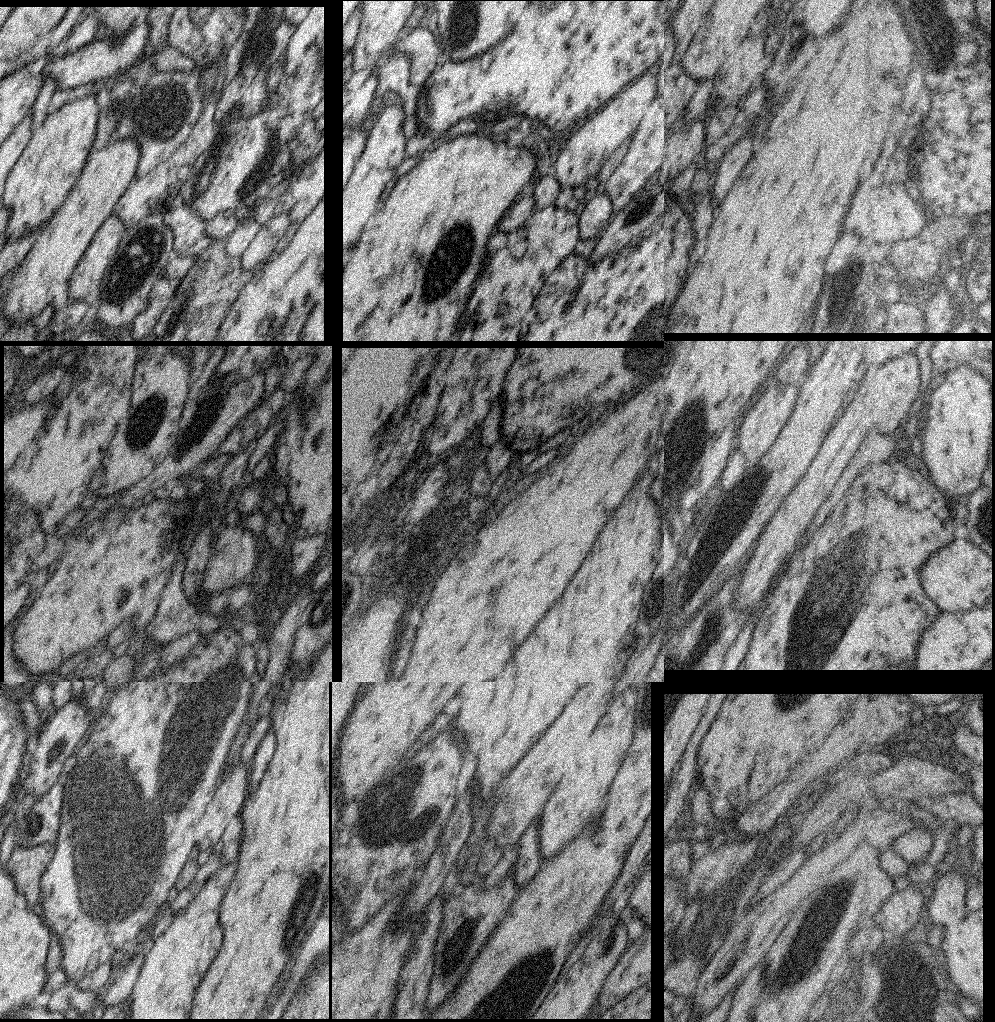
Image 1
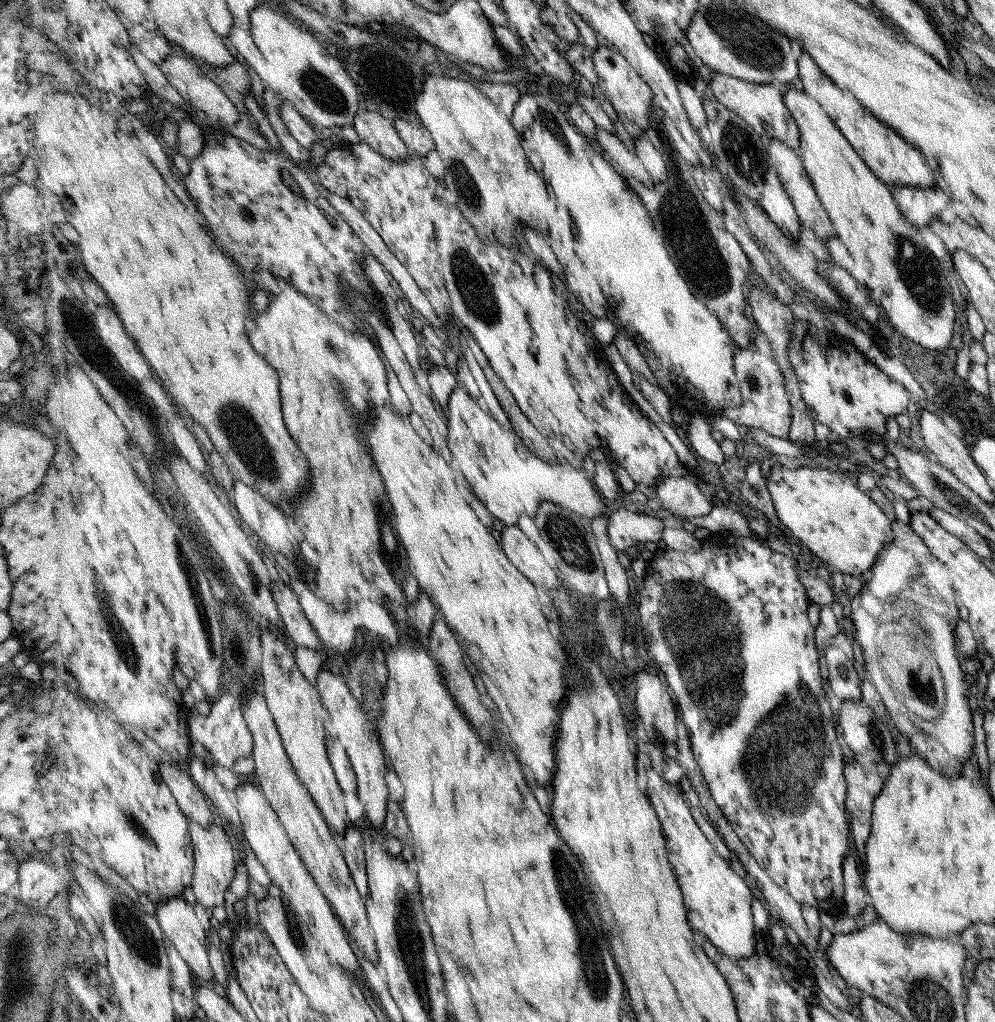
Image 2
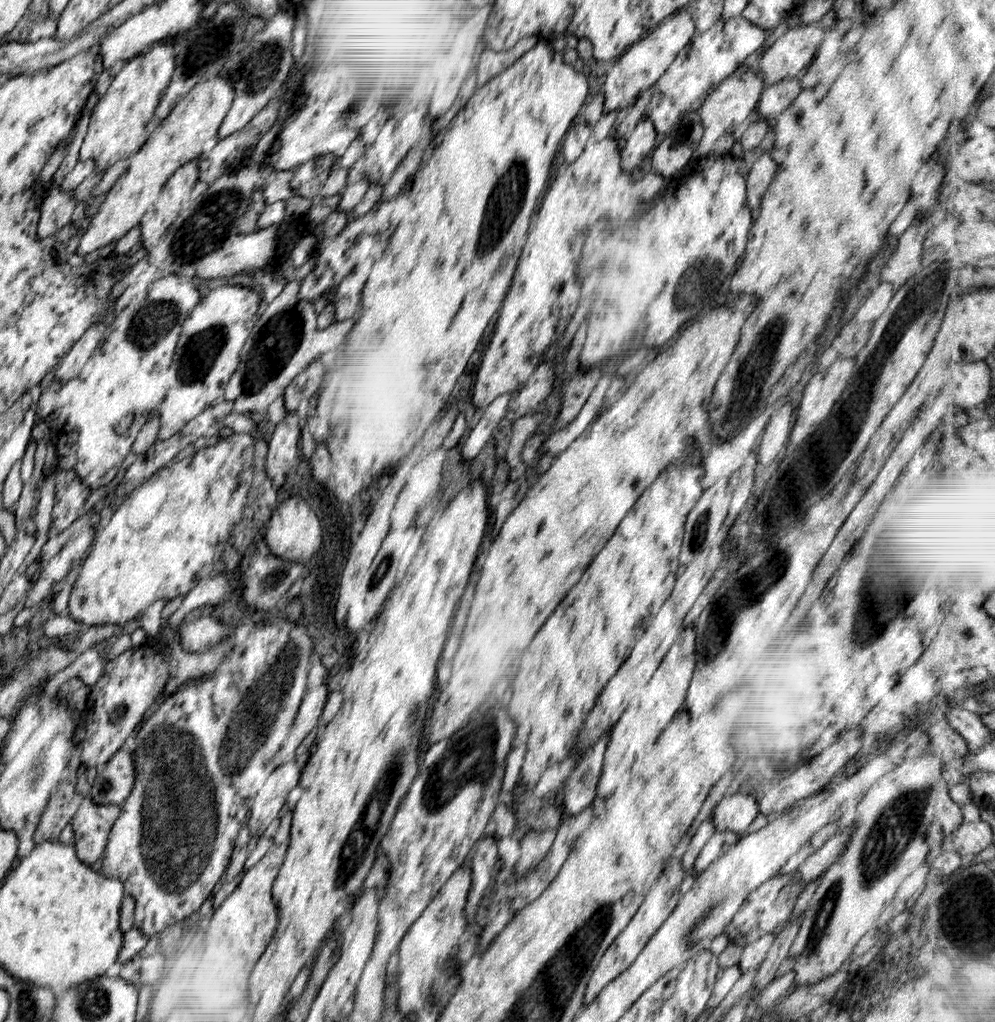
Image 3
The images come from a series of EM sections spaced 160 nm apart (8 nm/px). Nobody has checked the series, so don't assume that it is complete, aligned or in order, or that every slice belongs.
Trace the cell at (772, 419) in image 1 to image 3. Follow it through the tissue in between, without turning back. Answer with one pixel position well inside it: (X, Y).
(819, 395)

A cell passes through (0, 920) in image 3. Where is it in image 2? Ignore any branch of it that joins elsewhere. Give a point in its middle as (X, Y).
(937, 859)

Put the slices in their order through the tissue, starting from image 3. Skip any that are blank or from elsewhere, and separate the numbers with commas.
3, 1, 2

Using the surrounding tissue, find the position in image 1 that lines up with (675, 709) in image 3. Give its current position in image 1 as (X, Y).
(605, 772)

